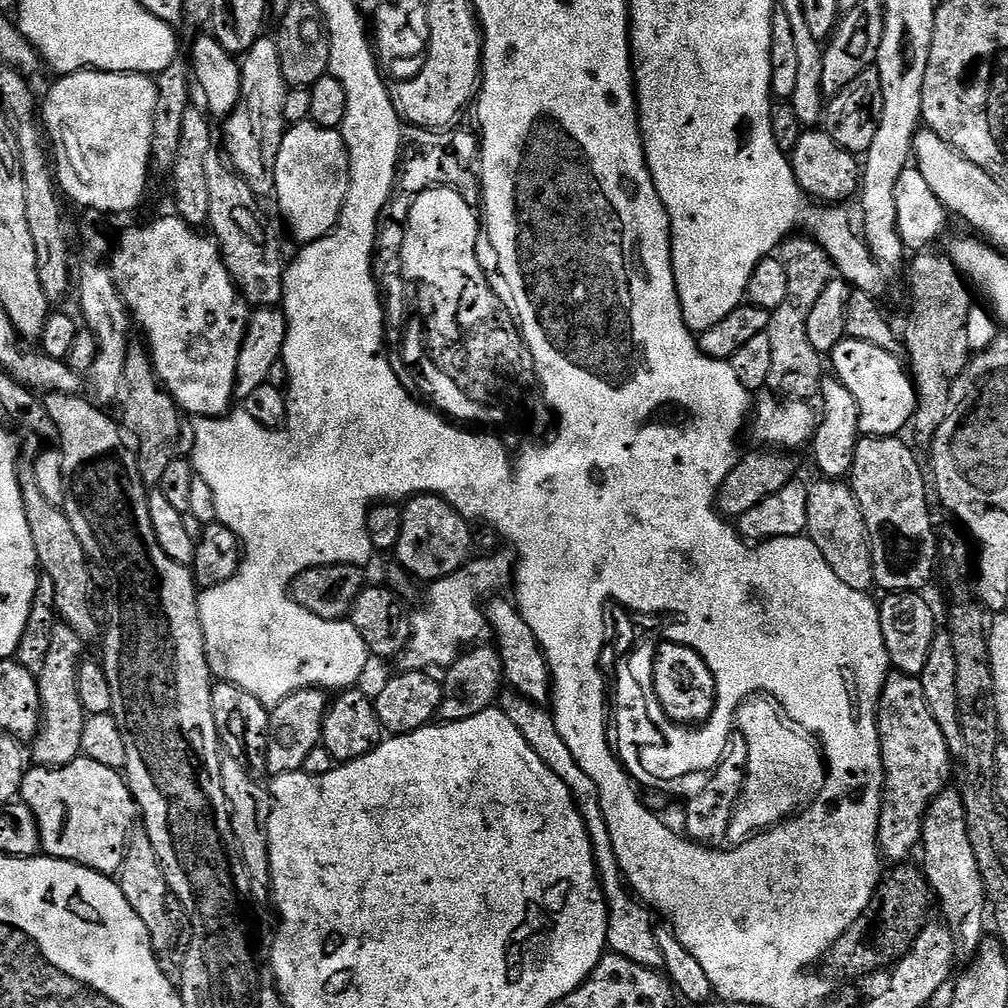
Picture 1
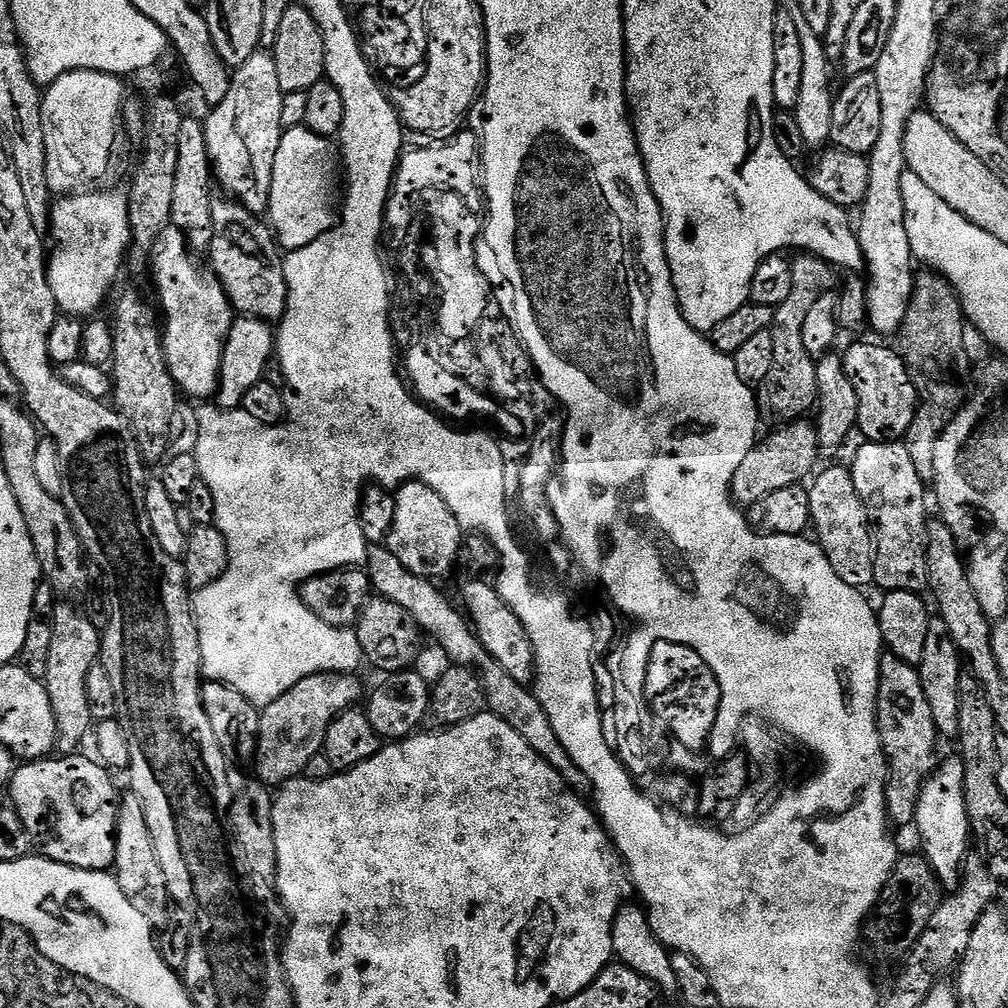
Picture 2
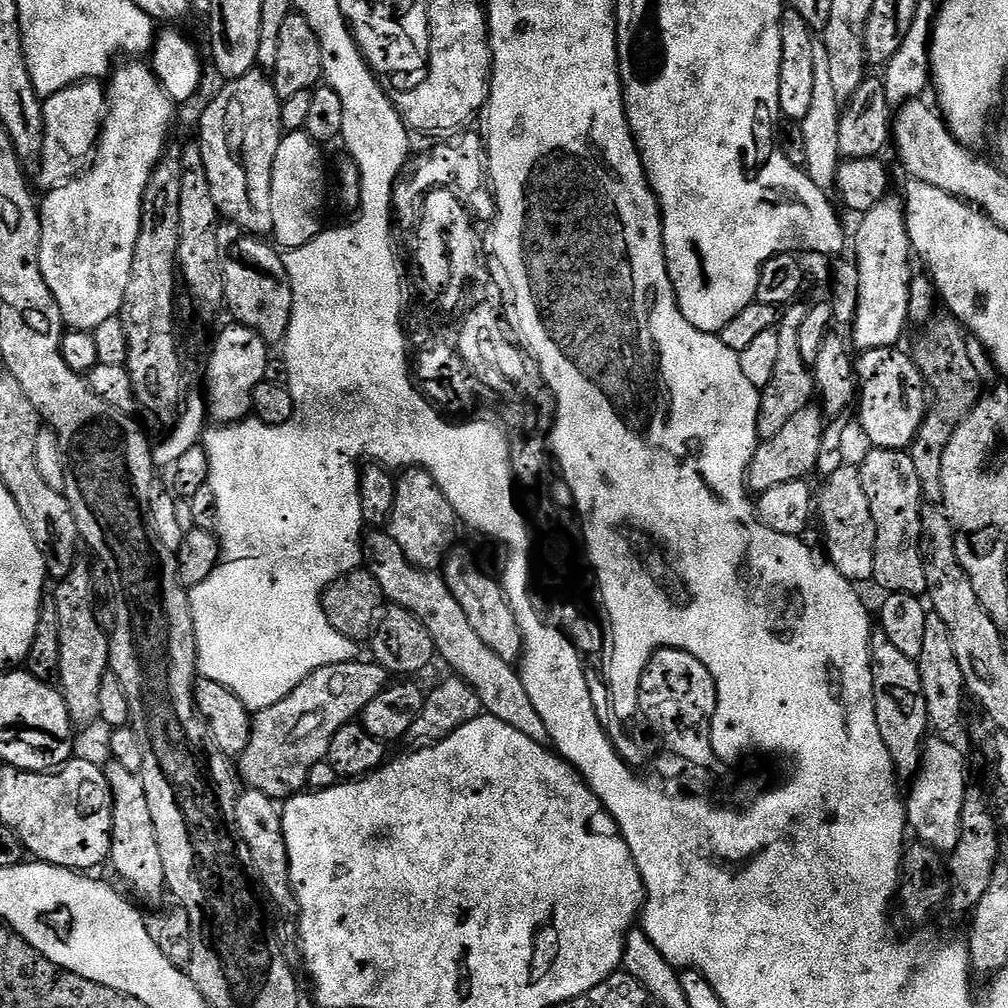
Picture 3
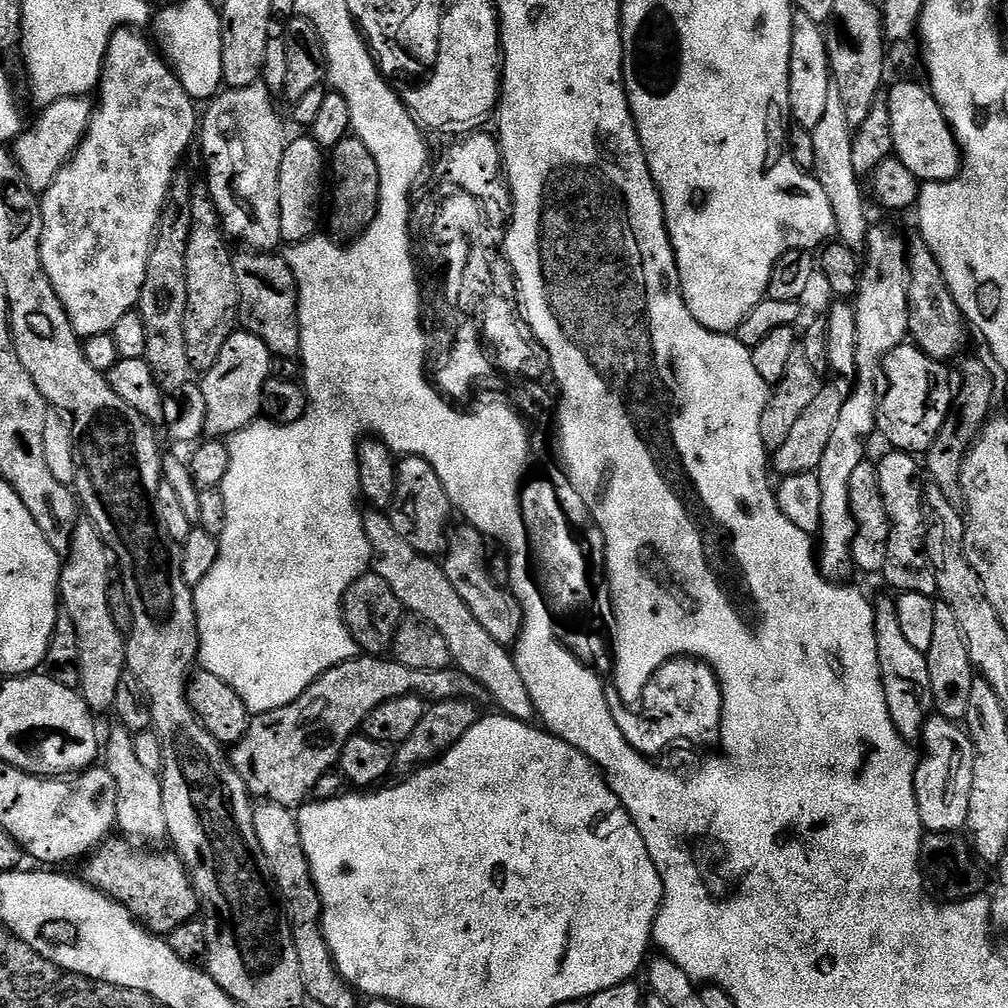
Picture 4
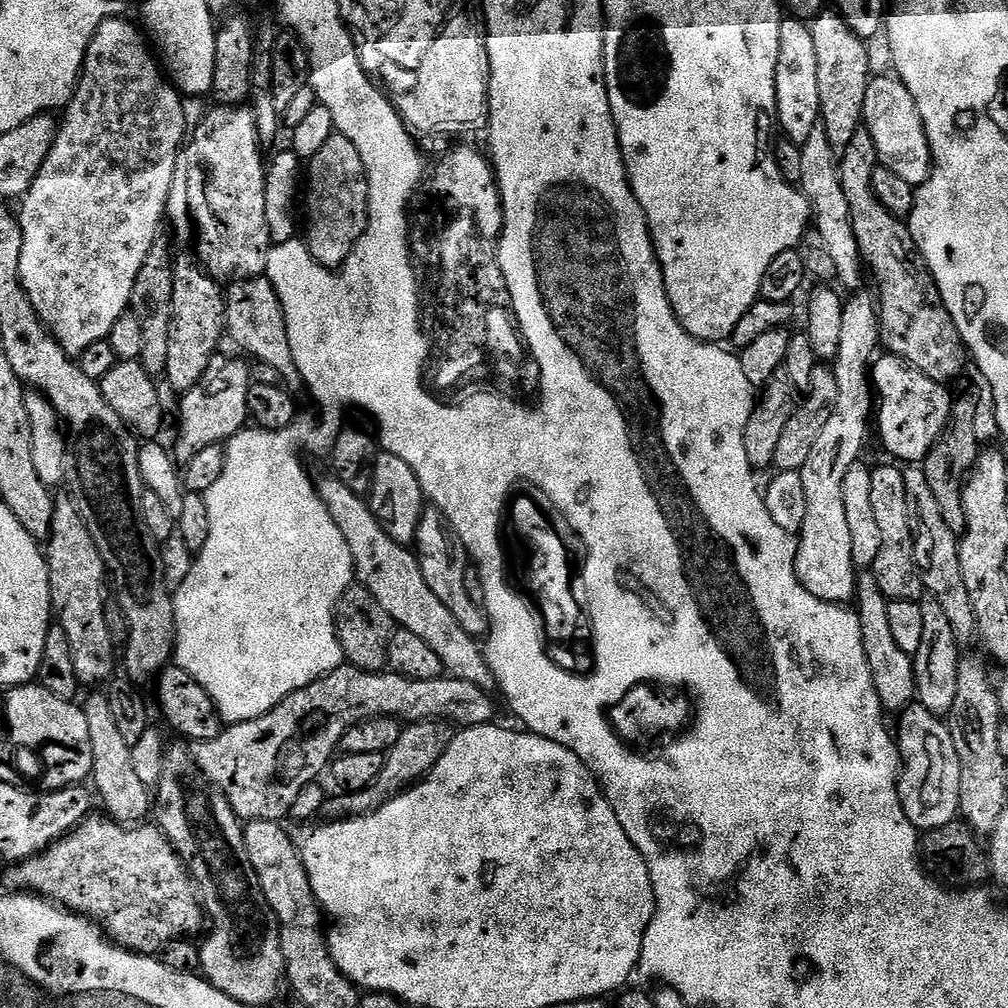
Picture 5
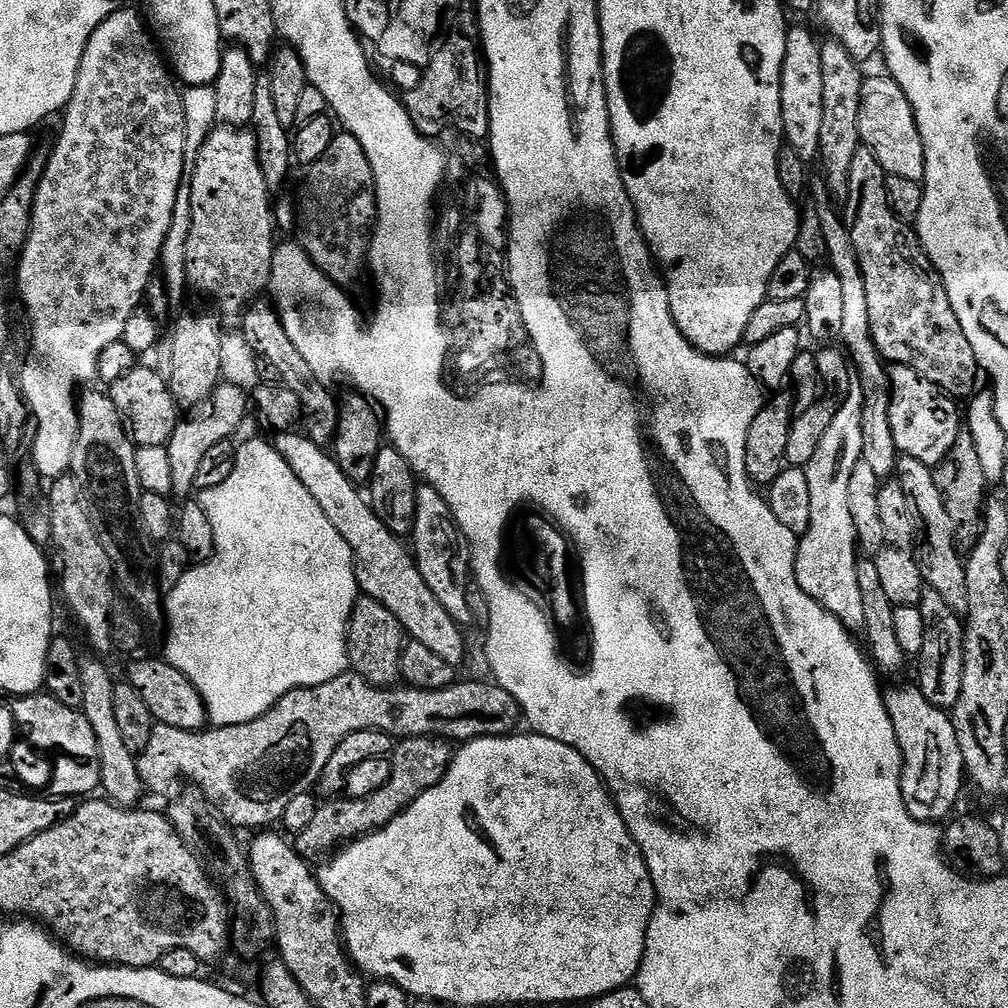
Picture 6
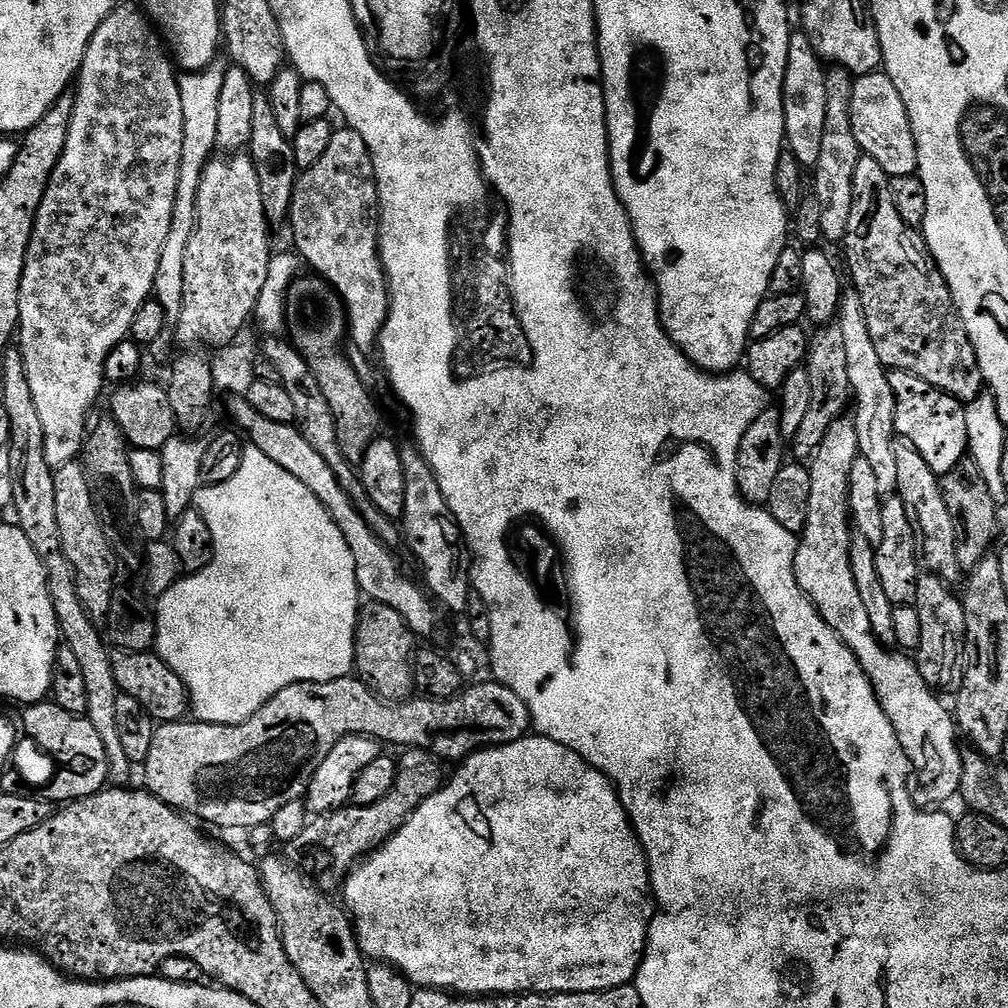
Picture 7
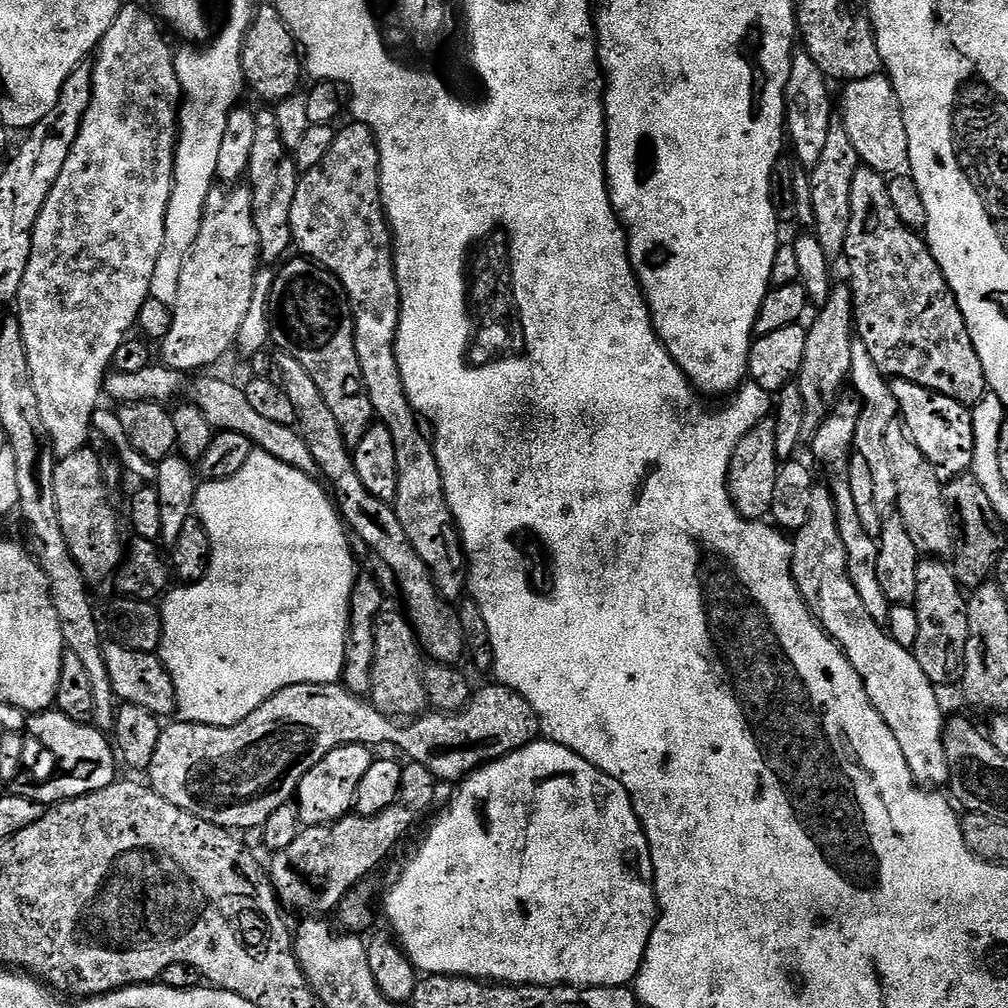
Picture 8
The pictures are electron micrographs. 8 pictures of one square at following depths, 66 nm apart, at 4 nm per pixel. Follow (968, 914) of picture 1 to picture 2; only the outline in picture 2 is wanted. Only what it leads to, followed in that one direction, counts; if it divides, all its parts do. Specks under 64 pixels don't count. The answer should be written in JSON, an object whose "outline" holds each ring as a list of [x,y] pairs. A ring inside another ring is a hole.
{"outline":[[[953,754],[949,760],[941,759],[936,771],[924,784],[918,798],[914,828],[920,831],[920,840],[924,843],[922,854],[928,860],[928,865],[936,871],[941,885],[948,890],[959,888],[964,861],[970,855],[970,825],[964,797],[964,762],[959,755]]]}

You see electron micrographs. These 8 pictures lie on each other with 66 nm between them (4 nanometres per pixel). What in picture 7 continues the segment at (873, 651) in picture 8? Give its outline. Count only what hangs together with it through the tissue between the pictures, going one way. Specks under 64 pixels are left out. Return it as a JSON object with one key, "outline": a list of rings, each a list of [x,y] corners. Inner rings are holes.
{"outline":[[[842,415],[827,430],[822,446],[813,453],[808,468],[810,507],[807,510],[807,524],[797,543],[796,581],[812,605],[820,611],[820,617],[854,653],[866,678],[872,683],[886,718],[890,718],[898,734],[898,742],[906,754],[908,767],[916,768],[916,784],[920,784],[916,792],[924,796],[924,788],[928,788],[928,792],[936,792],[936,801],[943,805],[951,796],[955,797],[959,793],[962,774],[962,748],[956,745],[958,729],[953,713],[944,709],[940,701],[943,699],[922,678],[911,655],[882,645],[875,637],[850,568],[852,528],[849,474],[858,457],[854,419],[851,415]]]}

